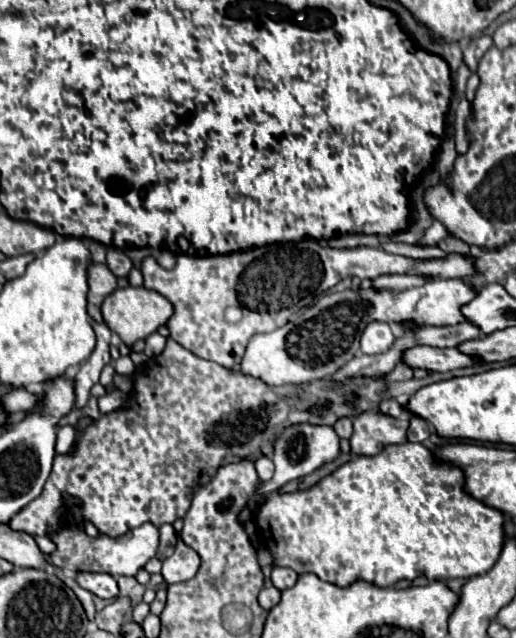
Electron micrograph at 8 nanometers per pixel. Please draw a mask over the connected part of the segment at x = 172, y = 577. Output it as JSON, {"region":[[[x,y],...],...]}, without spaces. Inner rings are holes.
{"region":[[[178,540],[174,554],[166,558],[162,564],[162,576],[166,584],[186,582],[198,572],[198,568],[200,568],[200,556],[182,540]]]}

